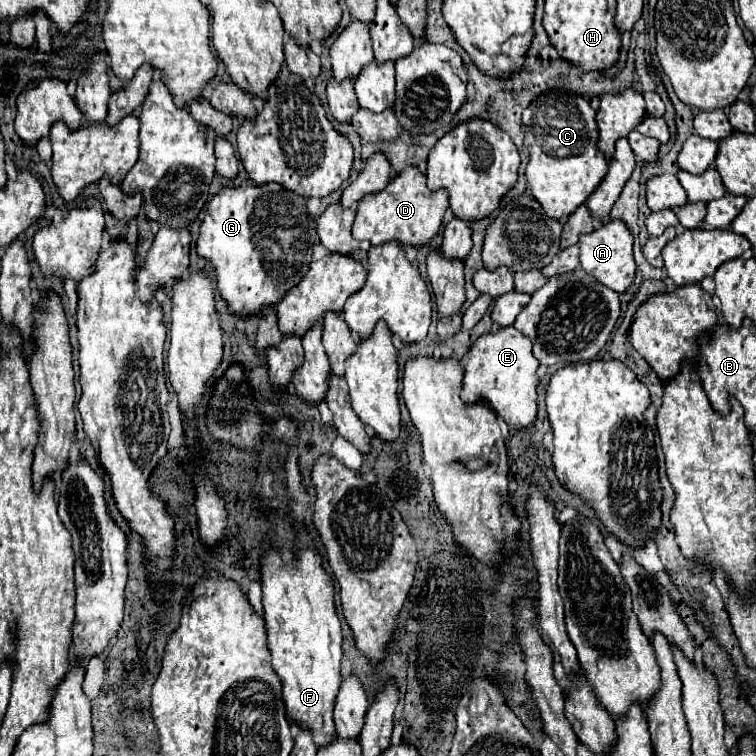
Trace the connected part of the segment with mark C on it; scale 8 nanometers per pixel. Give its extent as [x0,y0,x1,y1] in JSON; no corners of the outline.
[523,91,607,221]

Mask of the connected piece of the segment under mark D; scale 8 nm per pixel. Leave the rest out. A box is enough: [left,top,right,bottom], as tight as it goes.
[353,167,449,247]

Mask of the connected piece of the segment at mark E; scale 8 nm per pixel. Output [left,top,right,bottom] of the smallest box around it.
[461,327,537,433]

